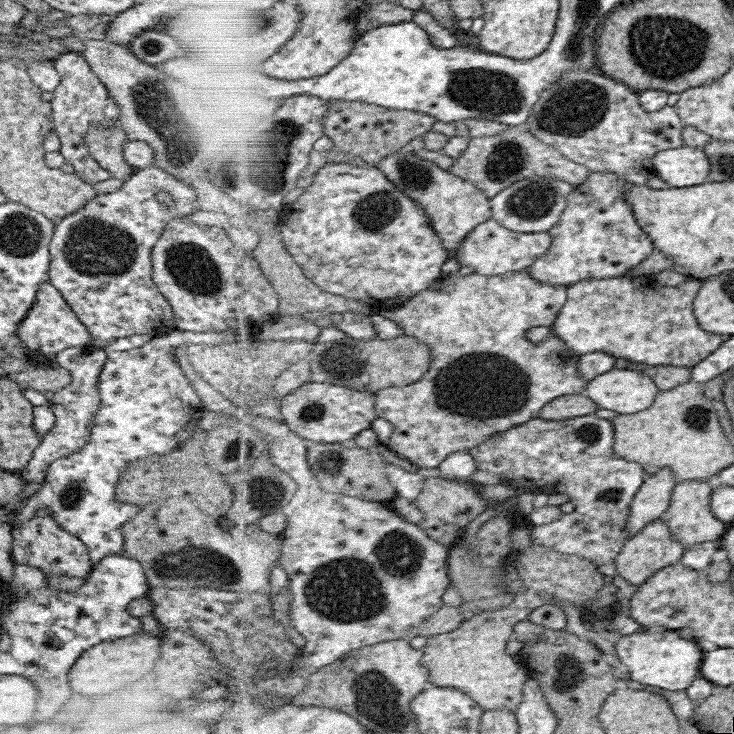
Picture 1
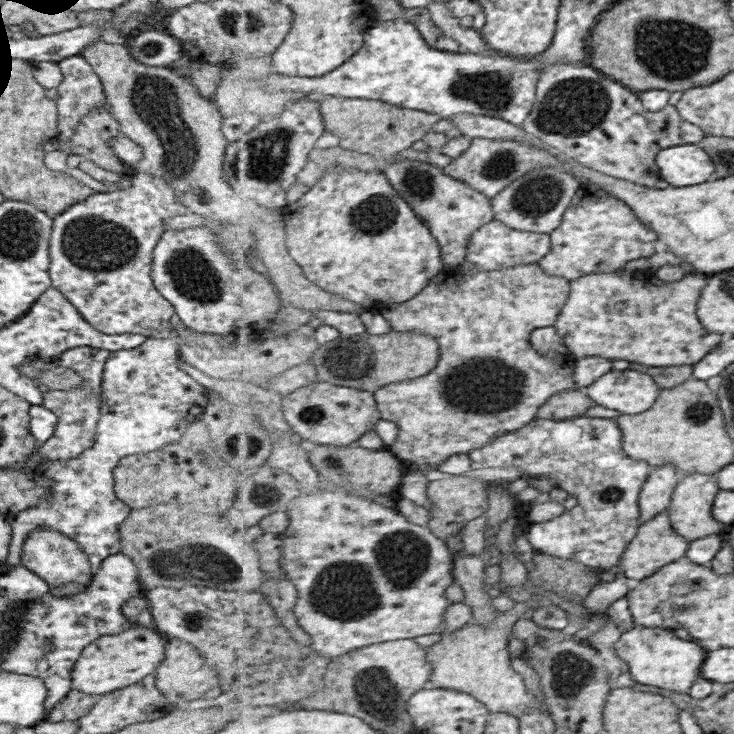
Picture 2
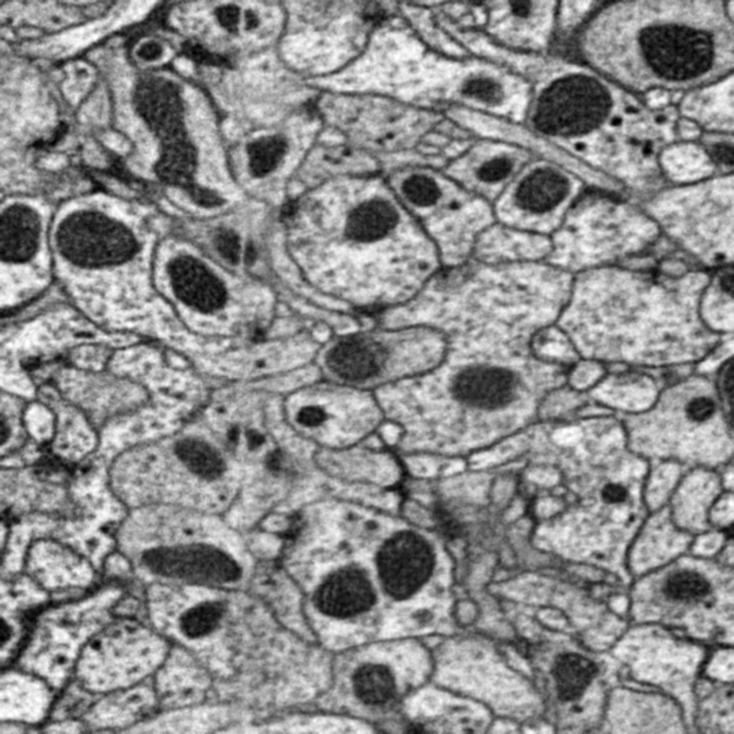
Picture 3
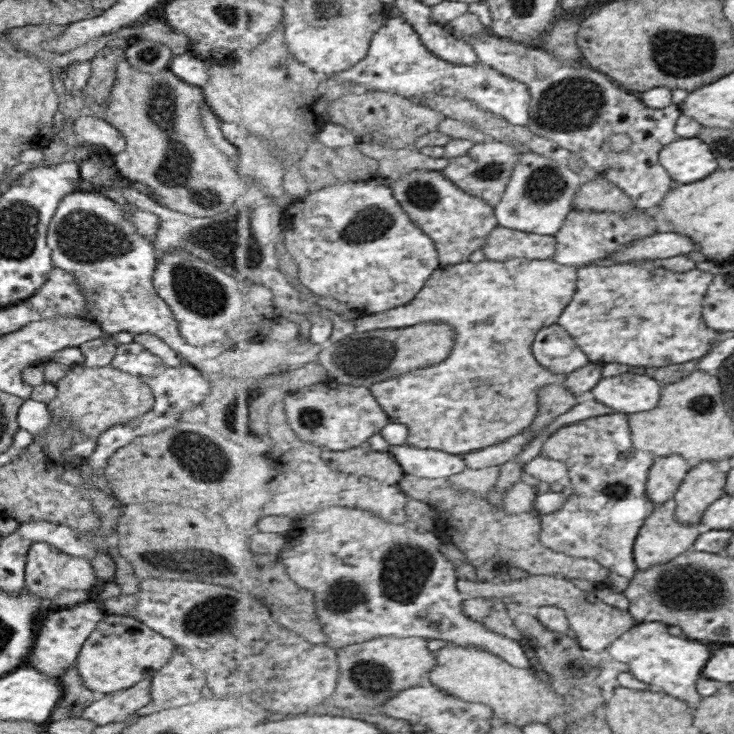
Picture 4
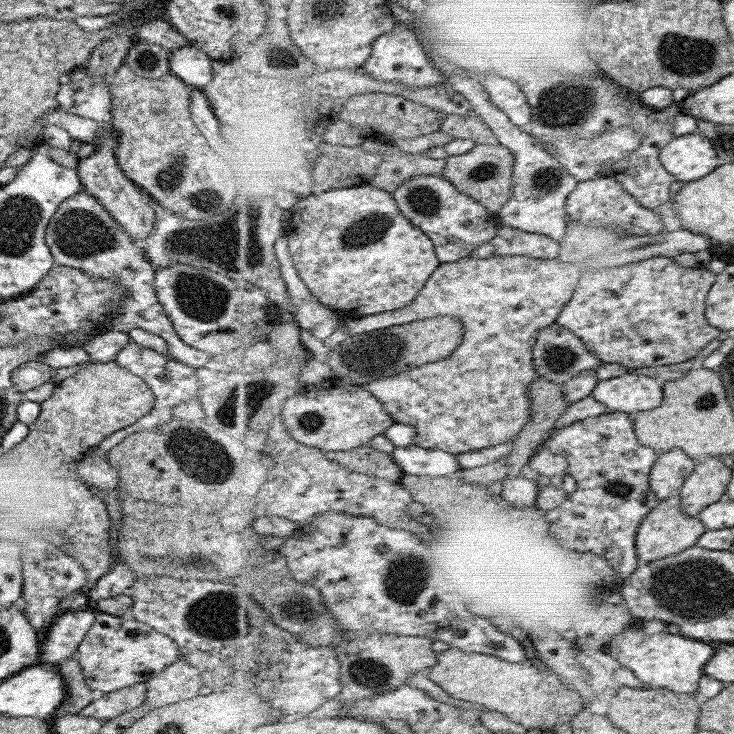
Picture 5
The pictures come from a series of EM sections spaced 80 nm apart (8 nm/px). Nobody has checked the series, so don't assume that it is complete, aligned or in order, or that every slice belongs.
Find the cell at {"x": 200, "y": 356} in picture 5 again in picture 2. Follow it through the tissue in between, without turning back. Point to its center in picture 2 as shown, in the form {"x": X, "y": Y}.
{"x": 100, "y": 250}

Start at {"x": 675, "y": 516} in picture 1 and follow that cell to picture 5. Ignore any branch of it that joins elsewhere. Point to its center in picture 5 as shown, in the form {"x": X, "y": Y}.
{"x": 710, "y": 482}

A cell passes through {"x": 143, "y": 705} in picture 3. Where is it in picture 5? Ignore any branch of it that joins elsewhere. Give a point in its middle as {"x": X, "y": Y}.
{"x": 105, "y": 707}

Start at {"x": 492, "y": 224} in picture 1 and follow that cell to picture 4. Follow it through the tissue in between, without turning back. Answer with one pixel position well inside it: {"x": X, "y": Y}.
{"x": 504, "y": 244}

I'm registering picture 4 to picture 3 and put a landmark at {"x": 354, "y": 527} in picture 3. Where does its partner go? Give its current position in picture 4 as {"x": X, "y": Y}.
{"x": 354, "y": 527}

